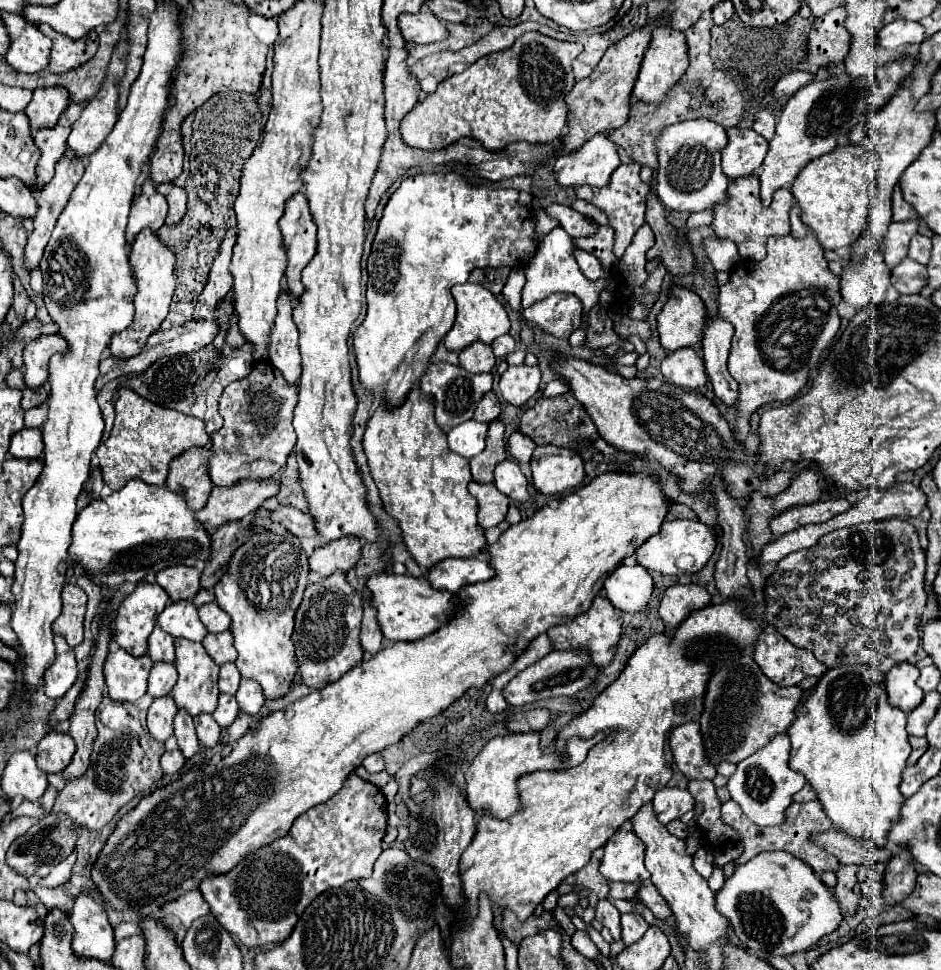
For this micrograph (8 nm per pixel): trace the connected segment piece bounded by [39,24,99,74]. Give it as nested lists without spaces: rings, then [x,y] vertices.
[[[41,24],[39,30],[53,42],[51,62],[49,62],[49,70],[53,74],[63,74],[63,72],[69,72],[69,70],[81,66],[87,60],[91,60],[93,54],[97,52],[99,36],[95,30],[79,40],[71,40],[69,36],[61,36],[59,32],[53,32],[53,28],[49,28],[45,24]]]

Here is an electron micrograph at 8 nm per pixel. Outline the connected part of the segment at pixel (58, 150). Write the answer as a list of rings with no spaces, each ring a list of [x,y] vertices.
[[[43,128],[35,134],[35,144],[41,150],[41,158],[37,162],[37,178],[31,188],[31,192],[39,192],[55,172],[55,164],[63,158],[65,154],[65,140],[69,136],[69,128]]]

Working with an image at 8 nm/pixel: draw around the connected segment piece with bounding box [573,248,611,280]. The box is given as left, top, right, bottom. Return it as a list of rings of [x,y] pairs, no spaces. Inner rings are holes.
[[[577,248],[577,252],[573,252],[573,256],[575,256],[575,260],[577,260],[577,264],[579,264],[579,268],[581,268],[581,272],[583,272],[585,278],[599,280],[599,278],[609,278],[611,276],[609,272],[603,270],[601,262],[591,252],[585,252],[585,250]]]

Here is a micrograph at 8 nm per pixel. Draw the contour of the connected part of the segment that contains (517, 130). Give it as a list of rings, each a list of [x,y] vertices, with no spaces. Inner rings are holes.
[[[525,32],[509,50],[479,58],[465,72],[443,80],[433,94],[429,94],[405,116],[401,122],[401,138],[407,146],[419,150],[441,150],[449,144],[455,144],[463,136],[479,140],[489,152],[499,152],[513,142],[551,144],[565,128],[565,96],[575,84],[571,64],[579,52],[581,44],[577,42],[559,42],[539,32]]]

